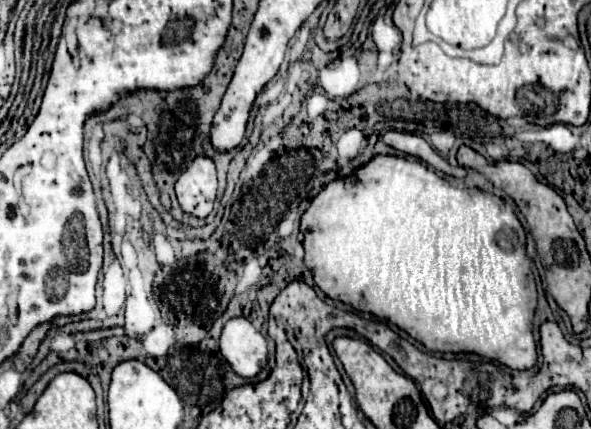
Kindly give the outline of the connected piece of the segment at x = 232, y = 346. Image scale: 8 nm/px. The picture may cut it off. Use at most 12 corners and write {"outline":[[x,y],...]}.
{"outline":[[247,318],[223,326],[219,346],[239,376],[267,364],[267,342]]}

